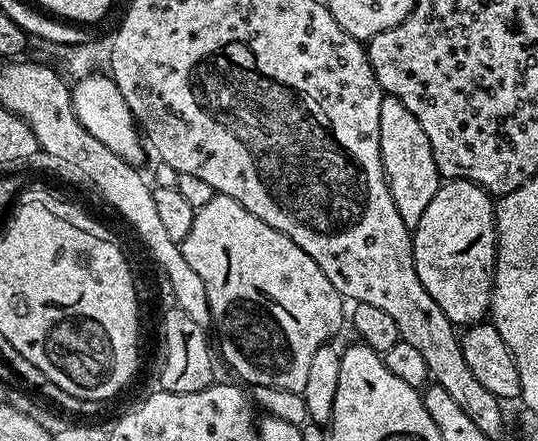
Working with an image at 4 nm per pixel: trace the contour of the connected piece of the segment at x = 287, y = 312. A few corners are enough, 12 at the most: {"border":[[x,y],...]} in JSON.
{"border":[[235,199],[180,243],[219,357],[301,393],[347,321],[331,279]]}

